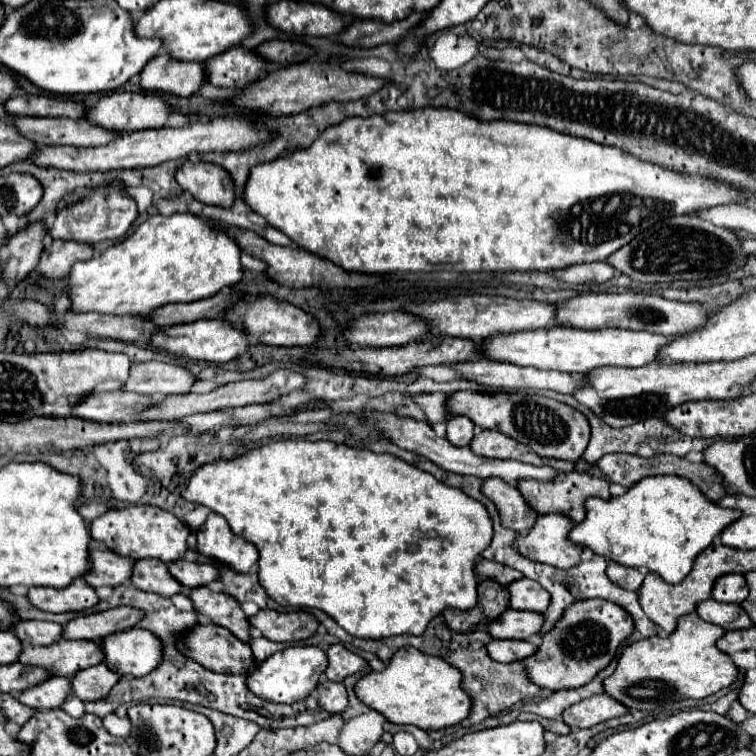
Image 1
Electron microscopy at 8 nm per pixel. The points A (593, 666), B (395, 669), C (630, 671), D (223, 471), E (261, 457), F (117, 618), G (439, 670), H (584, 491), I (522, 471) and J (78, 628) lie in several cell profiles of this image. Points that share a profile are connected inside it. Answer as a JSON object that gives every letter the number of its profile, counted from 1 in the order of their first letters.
{"A":1,"B":2,"C":3,"D":4,"E":4,"F":5,"G":2,"H":6,"I":7,"J":5}

